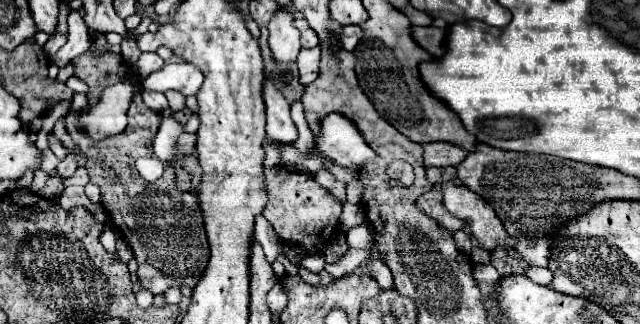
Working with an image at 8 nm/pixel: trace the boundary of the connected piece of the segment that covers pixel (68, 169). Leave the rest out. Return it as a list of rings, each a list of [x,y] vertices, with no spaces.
[[[68,150],[68,156],[58,164],[58,172],[60,172],[60,176],[62,178],[68,178],[68,176],[72,176],[74,172],[76,172],[76,168],[78,168],[78,160],[76,160],[76,152],[74,150]]]

